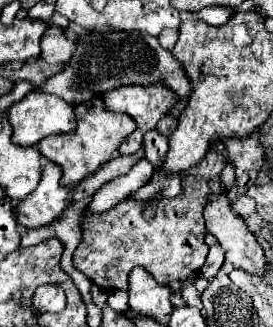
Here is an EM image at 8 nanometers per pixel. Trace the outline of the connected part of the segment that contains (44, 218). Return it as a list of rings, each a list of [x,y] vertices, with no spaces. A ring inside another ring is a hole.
[[[46,163],[38,187],[18,203],[16,221],[22,227],[44,227],[56,221],[68,205],[68,189],[60,187],[62,169],[56,163]]]

